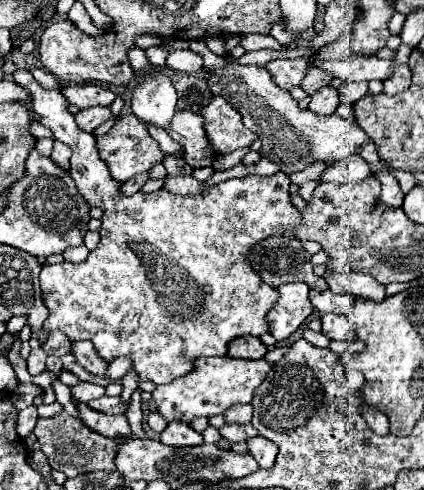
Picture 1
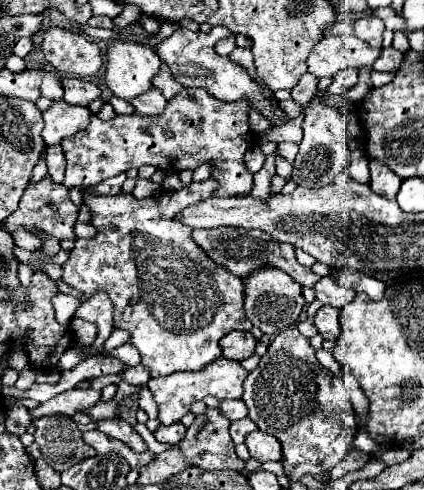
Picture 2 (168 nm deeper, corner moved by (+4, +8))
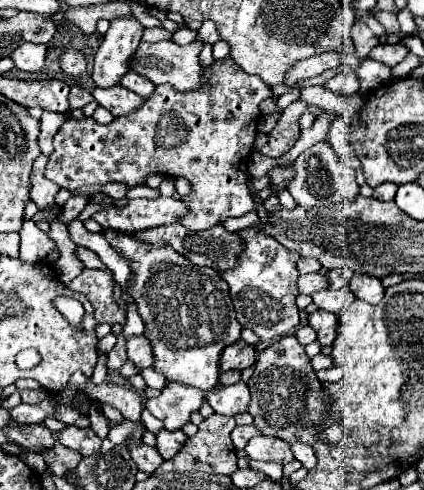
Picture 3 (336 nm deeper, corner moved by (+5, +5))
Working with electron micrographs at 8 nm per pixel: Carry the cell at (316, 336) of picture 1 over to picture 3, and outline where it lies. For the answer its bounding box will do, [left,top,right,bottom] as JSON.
[294,325,316,345]

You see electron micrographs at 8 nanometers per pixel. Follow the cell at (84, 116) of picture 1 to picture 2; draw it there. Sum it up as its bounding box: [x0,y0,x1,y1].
[43,100,91,146]

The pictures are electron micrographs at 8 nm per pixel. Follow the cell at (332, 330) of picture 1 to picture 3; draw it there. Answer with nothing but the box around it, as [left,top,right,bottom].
[308,309,338,345]

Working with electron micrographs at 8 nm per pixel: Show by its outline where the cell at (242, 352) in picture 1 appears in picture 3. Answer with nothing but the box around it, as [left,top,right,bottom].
[220,341,256,371]

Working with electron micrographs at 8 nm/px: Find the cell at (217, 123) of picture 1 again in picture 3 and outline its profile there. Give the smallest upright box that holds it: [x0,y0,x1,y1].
[44,57,272,231]

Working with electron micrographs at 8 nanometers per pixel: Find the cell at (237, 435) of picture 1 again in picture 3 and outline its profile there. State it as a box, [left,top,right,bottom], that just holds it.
[232,425,260,449]

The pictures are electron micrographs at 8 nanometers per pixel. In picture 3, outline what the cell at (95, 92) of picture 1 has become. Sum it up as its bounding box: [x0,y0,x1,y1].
[70,85,94,109]

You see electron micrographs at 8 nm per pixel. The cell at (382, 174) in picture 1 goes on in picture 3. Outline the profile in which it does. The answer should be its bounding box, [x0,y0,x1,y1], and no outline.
[374,183,398,201]

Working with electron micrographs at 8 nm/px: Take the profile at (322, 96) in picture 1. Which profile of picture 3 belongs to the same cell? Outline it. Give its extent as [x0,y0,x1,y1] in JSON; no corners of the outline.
[288,141,358,209]

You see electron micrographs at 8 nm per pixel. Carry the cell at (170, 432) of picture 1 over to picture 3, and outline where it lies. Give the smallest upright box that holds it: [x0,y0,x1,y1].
[156,429,188,459]

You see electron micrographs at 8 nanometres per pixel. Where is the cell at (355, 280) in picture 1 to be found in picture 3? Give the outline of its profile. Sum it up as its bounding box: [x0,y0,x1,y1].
[350,275,384,305]

